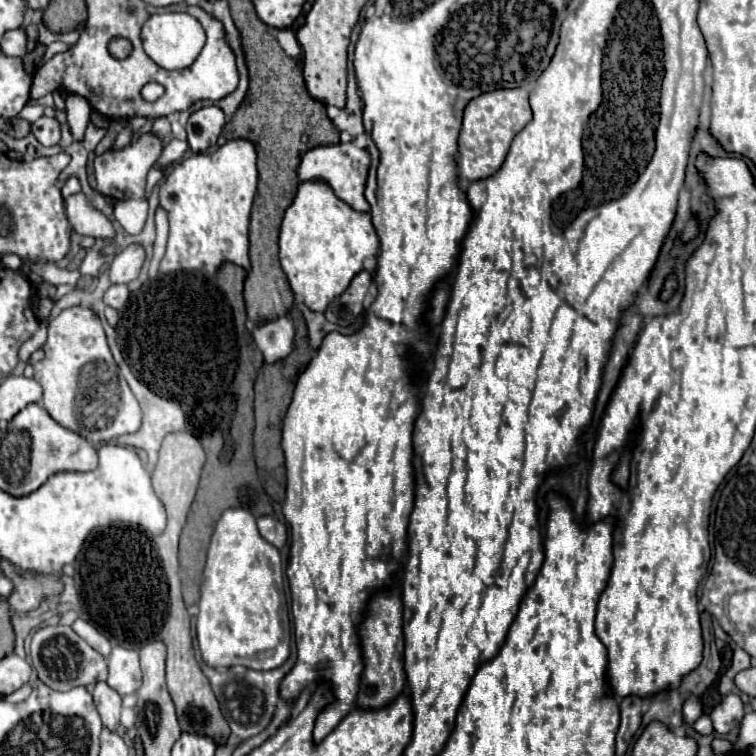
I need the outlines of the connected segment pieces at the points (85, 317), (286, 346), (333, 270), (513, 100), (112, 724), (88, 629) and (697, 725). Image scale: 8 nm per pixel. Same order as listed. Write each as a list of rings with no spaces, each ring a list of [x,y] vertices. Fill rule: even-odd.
[[[73,306],[63,310],[57,318],[49,322],[47,342],[43,346],[45,358],[35,362],[35,380],[43,386],[43,408],[49,416],[69,430],[79,430],[79,422],[75,422],[75,396],[79,386],[79,370],[87,366],[87,362],[115,362],[107,338],[97,314],[85,306]]]
[[[277,318],[253,330],[253,340],[257,348],[263,352],[267,364],[275,364],[283,360],[293,350],[295,328],[289,318]]]
[[[301,182],[297,196],[287,208],[279,236],[279,258],[289,280],[294,306],[299,300],[313,312],[325,312],[329,302],[341,296],[353,276],[363,270],[363,260],[379,252],[379,238],[371,216],[351,210],[335,198],[325,182]]]
[[[525,88],[495,90],[473,98],[463,112],[463,122],[457,142],[459,148],[455,156],[457,176],[473,182],[495,174],[495,170],[499,170],[503,158],[507,156],[507,146],[511,146],[515,134],[519,134],[519,130],[523,130],[523,126],[529,120],[531,120],[531,108],[529,108],[529,94]]]
[[[97,682],[93,688],[93,700],[97,706],[97,712],[101,716],[101,722],[107,730],[115,732],[119,728],[119,716],[121,716],[121,696],[115,694],[107,686],[107,682]]]
[[[75,620],[73,622],[73,626],[71,626],[75,632],[77,632],[77,636],[81,636],[91,648],[95,648],[101,656],[109,656],[111,654],[111,642],[91,624],[88,620]]]
[[[703,714],[701,718],[697,718],[693,722],[693,730],[699,732],[699,734],[713,734],[714,728],[711,726],[711,718],[707,714]]]

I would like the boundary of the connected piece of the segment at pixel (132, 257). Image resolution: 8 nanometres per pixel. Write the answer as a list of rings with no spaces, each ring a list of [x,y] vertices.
[[[131,244],[119,254],[115,254],[111,266],[109,266],[109,280],[111,284],[129,284],[139,276],[139,270],[143,266],[145,252],[141,246]]]

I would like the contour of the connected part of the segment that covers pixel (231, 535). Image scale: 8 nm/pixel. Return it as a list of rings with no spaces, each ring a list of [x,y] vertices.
[[[243,508],[225,510],[211,536],[203,570],[197,614],[201,658],[211,668],[241,664],[253,670],[273,670],[289,658],[289,640],[291,632],[279,552],[261,538],[251,512]]]

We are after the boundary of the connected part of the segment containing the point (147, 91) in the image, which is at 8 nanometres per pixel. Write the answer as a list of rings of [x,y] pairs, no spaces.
[[[150,82],[142,88],[141,95],[147,102],[155,102],[164,92],[165,89],[162,85],[157,82]]]

